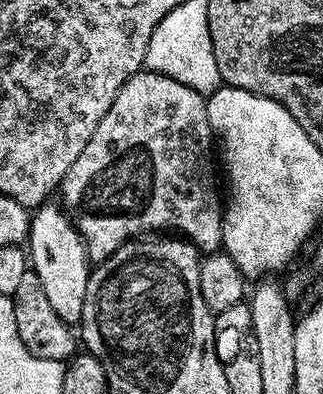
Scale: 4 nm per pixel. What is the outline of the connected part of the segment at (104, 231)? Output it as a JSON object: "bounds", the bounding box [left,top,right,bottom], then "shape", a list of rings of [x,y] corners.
{"bounds":[58,71,224,262],"shape":[[[141,71],[134,74],[118,91],[110,111],[106,111],[106,115],[102,115],[102,123],[98,123],[94,135],[90,135],[90,143],[86,143],[86,147],[82,147],[82,155],[78,155],[78,159],[74,159],[74,167],[70,167],[70,171],[66,171],[58,190],[58,197],[61,197],[59,200],[62,202],[63,208],[72,218],[72,224],[80,232],[80,238],[84,240],[89,262],[105,261],[126,242],[139,238],[141,235],[155,234],[157,231],[175,231],[177,234],[183,235],[196,246],[201,254],[207,255],[217,252],[224,244],[222,239],[224,210],[222,208],[221,190],[220,193],[216,190],[216,169],[218,173],[218,165],[217,162],[216,165],[212,162],[212,145],[214,149],[214,134],[210,127],[205,94],[194,91],[190,87],[186,87],[186,83],[178,83],[161,73]]]}

